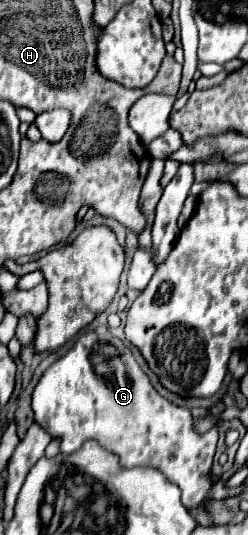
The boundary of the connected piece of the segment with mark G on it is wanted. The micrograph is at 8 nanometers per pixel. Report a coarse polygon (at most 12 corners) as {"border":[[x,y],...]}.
{"border":[[89,331],[33,391],[61,451],[87,439],[155,467],[187,509],[213,499],[217,429]]}

